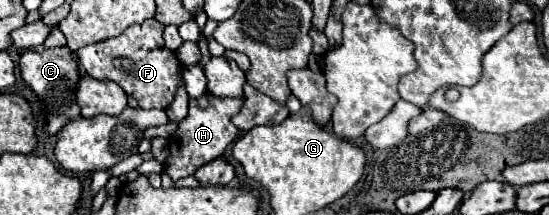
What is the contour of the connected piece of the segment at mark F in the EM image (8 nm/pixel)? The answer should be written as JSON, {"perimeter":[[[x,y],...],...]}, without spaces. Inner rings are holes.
{"perimeter":[[[148,19],[142,25],[132,25],[118,37],[86,45],[78,51],[80,63],[88,75],[96,79],[116,81],[128,95],[134,95],[142,109],[166,109],[178,87],[178,59],[164,47],[164,25],[156,19]]]}

